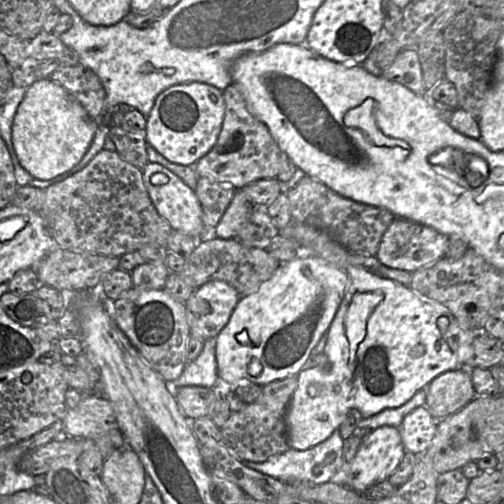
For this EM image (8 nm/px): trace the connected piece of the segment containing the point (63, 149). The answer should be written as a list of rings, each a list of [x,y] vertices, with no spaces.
[[[43,79],[26,91],[14,117],[12,142],[22,167],[34,179],[50,180],[70,171],[88,151],[98,128],[84,107],[60,84]]]

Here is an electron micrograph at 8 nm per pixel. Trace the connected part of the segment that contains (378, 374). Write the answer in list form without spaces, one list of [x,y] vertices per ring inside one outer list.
[[[292,220],[284,229],[280,230],[280,234],[292,239],[296,243],[297,257],[305,257],[308,255],[319,256],[342,269],[349,278],[348,290],[343,297],[337,313],[326,333],[327,342],[323,354],[326,355],[329,359],[329,371],[323,371],[318,367],[311,367],[306,370],[301,370],[298,373],[297,387],[293,392],[285,414],[287,439],[291,448],[296,450],[306,450],[325,441],[335,430],[340,427],[341,423],[345,420],[346,416],[352,409],[358,410],[362,414],[363,418],[367,418],[379,413],[384,409],[396,408],[403,405],[404,403],[409,401],[419,390],[426,389],[430,382],[440,374],[446,371],[458,370],[464,367],[466,360],[472,356],[473,341],[480,333],[484,331],[484,329],[463,329],[460,327],[459,322],[455,318],[455,316],[445,306],[438,303],[437,301],[418,294],[408,286],[404,286],[390,279],[379,277],[364,270],[363,268],[350,264],[347,261],[347,252],[349,251],[347,251],[336,241],[334,241],[323,230]]]

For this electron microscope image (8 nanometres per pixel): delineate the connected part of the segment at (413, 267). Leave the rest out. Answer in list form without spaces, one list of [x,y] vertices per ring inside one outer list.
[[[395,218],[384,232],[375,256],[383,265],[389,268],[413,273],[443,258],[448,244],[449,236],[429,226]]]

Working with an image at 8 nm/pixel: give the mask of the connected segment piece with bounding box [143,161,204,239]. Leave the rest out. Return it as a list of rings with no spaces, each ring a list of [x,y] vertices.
[[[150,161],[143,169],[143,181],[153,205],[171,228],[199,239],[204,231],[203,212],[195,191],[172,171]]]

